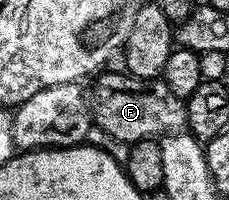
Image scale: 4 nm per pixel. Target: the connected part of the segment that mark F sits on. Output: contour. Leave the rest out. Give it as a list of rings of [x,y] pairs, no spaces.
[[[124,70],[108,71],[101,71],[95,77],[97,80],[92,92],[90,88],[90,115],[95,127],[104,131],[107,137],[123,146],[131,146],[139,140],[185,131],[188,123],[185,101],[176,97],[163,79],[142,81],[136,76],[129,76]]]

